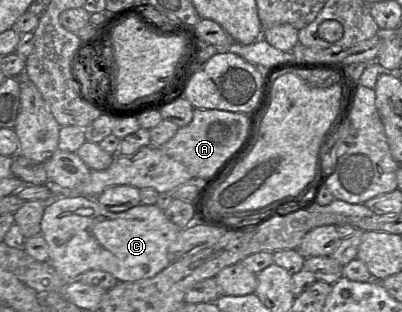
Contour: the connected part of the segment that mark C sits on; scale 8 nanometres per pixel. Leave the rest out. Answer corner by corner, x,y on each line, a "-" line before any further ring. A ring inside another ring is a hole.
58,191
57,195
46,203
42,219
40,233
44,237
49,247
49,260
48,262
63,276
63,287
73,280
78,280
78,277
88,270
102,270
110,273
117,279
118,282
133,282
141,279
151,278
161,272
169,264
168,248
170,244
177,238
181,228
171,222
157,205
145,205
140,203
123,212
110,212
96,201
96,197
86,197
79,194
71,194
69,192

